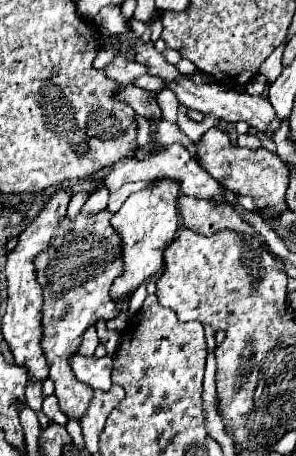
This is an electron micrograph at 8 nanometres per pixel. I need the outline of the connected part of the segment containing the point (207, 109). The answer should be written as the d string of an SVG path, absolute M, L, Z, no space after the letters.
M183 81L183 83L175 85L173 91L175 91L177 99L193 111L199 111L203 115L215 115L217 119L225 119L225 121L245 121L245 123L257 127L259 131L267 131L267 125L275 119L275 109L267 99L253 97L247 93L237 93L229 85L221 85L221 83L187 85L187 81Z

